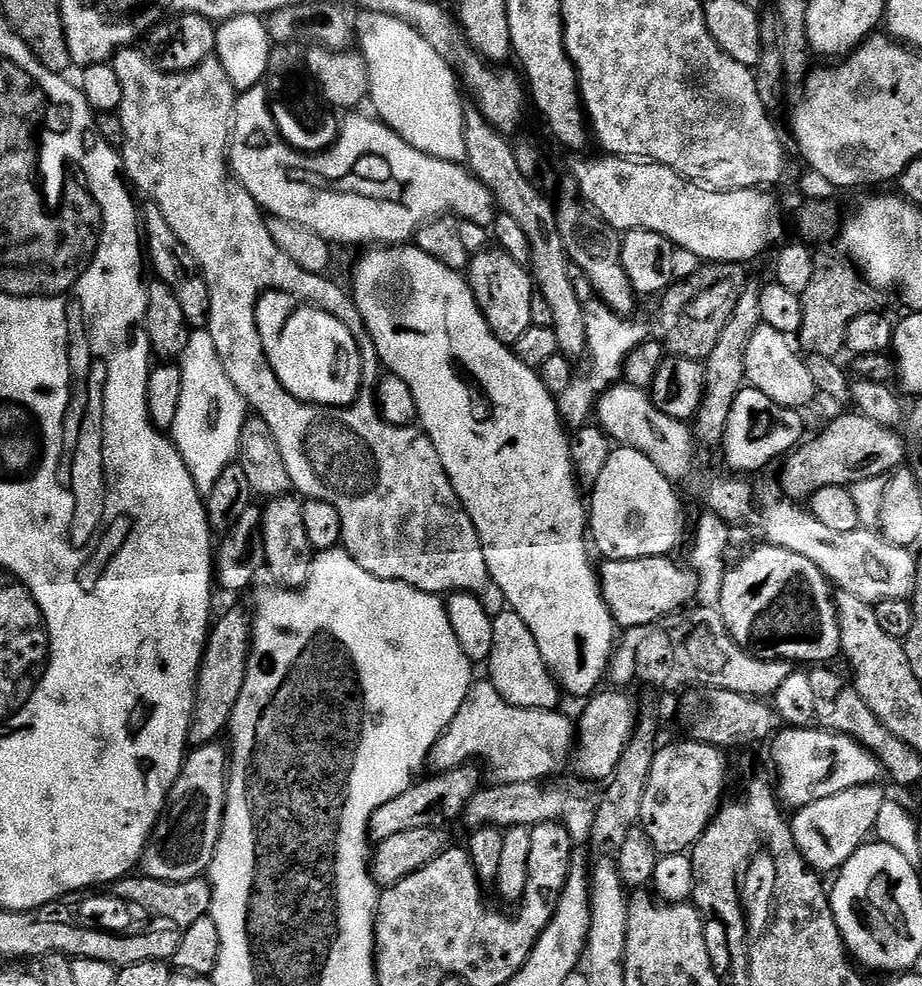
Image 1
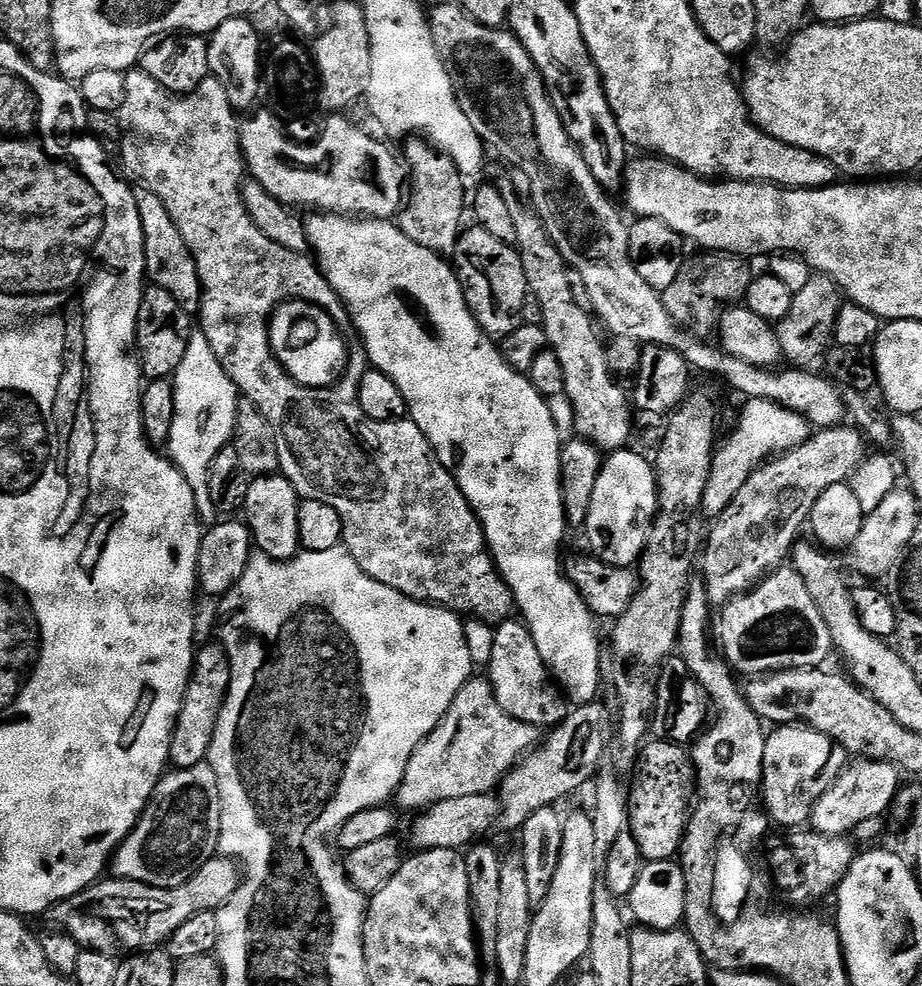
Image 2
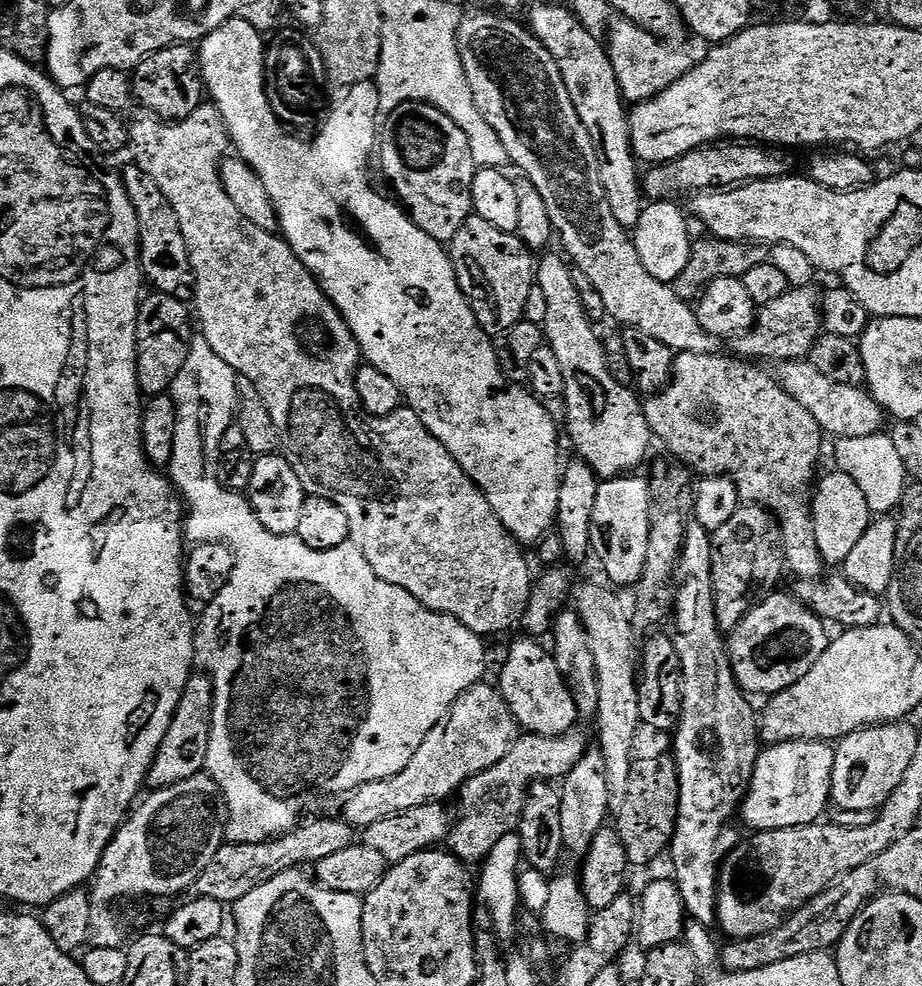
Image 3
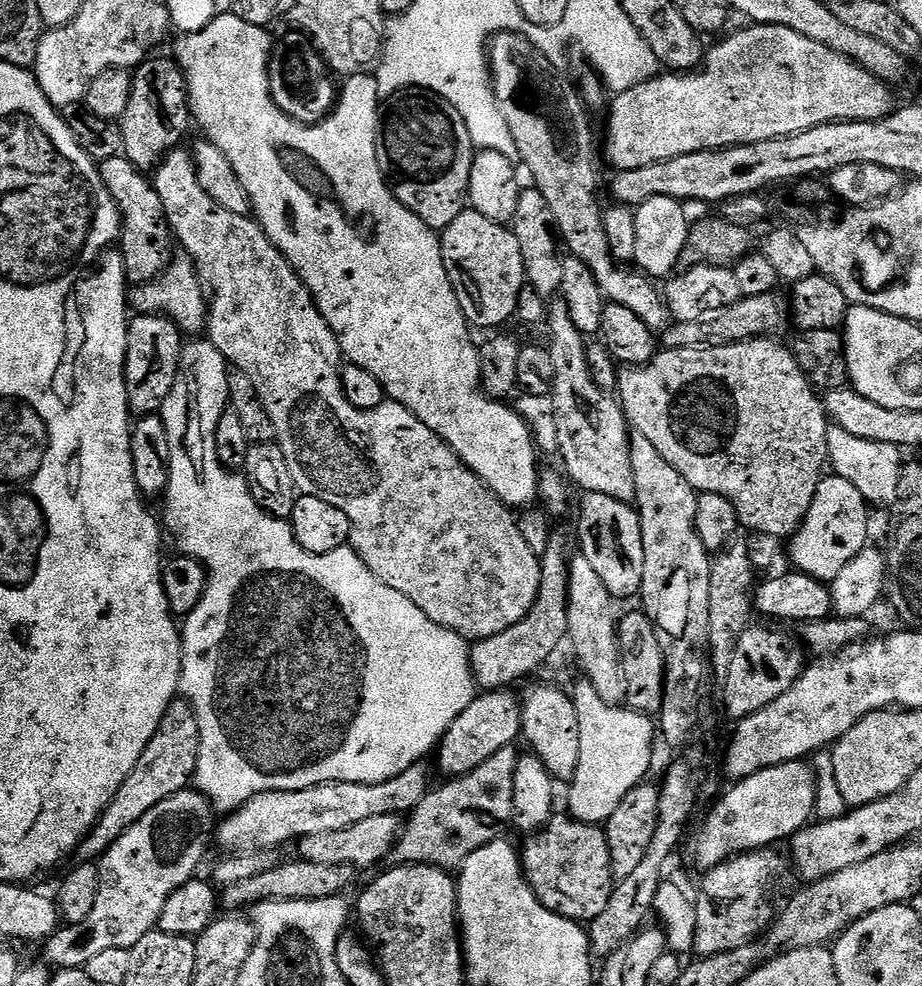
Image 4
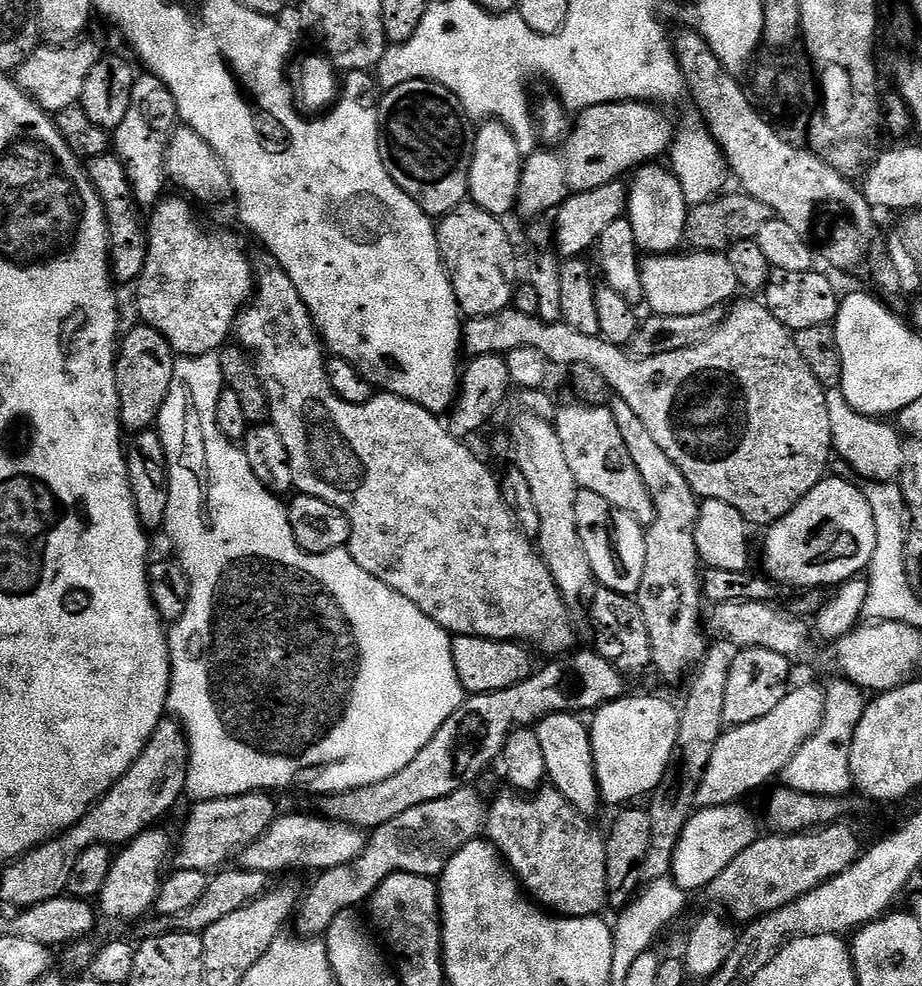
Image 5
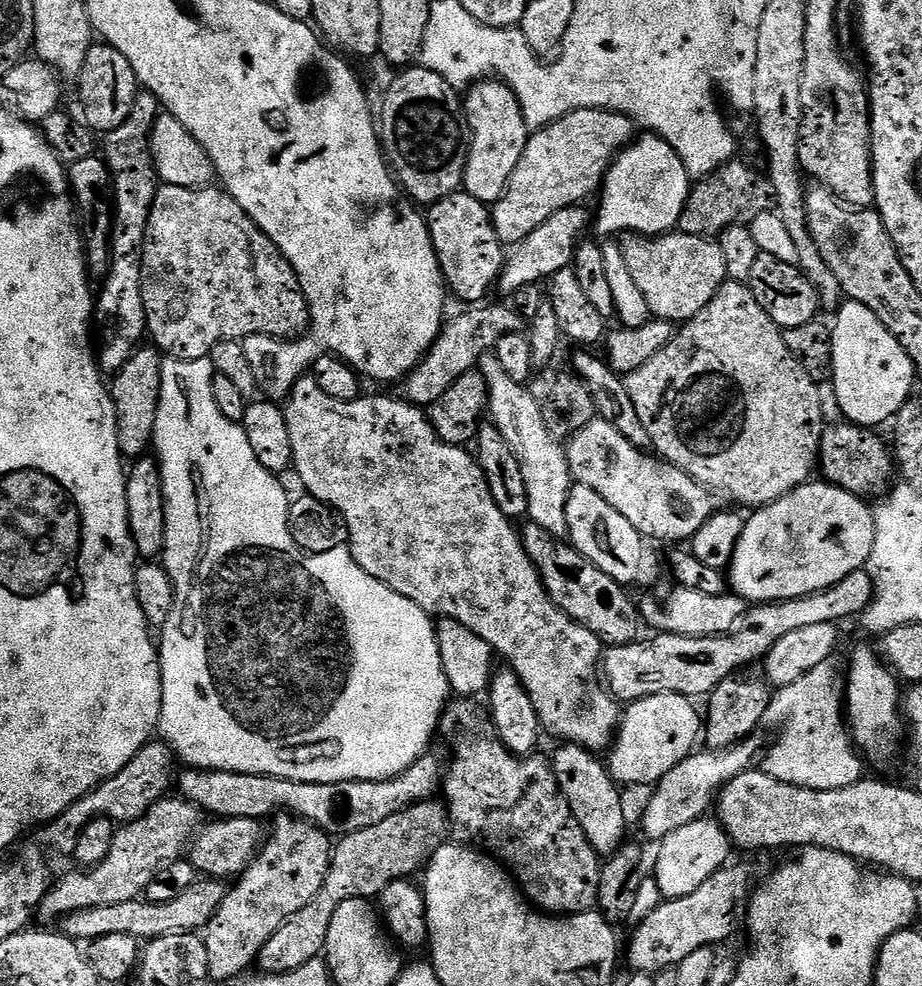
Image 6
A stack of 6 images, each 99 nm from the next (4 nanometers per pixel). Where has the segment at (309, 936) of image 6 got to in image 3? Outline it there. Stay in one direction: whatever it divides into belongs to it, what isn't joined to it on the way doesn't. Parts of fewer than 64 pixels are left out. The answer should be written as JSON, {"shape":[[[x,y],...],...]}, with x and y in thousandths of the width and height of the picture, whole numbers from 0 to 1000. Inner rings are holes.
{"shape":[[[624,737],[608,746],[565,744],[557,753],[553,765],[549,765],[540,777],[531,777],[531,781],[514,785],[514,789],[499,798],[499,825],[496,828],[493,825],[492,835],[484,848],[484,860],[500,877],[524,877],[531,862],[536,862],[544,850],[556,847],[563,841],[568,815],[578,795],[611,792],[618,781],[627,777],[640,759],[637,744],[629,741],[628,737]]]}

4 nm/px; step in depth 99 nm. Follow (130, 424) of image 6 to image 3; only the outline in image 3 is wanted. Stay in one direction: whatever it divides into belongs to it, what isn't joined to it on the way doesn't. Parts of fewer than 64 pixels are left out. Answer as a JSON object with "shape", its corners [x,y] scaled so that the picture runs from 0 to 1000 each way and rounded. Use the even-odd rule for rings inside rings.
{"shape":[[[165,296],[157,299],[152,305],[152,310],[148,318],[148,386],[153,399],[157,403],[177,402],[187,392],[192,379],[197,375],[197,371],[204,362],[204,354],[210,340],[210,333],[204,330],[206,325],[205,309],[191,300],[181,300],[175,296]]]}

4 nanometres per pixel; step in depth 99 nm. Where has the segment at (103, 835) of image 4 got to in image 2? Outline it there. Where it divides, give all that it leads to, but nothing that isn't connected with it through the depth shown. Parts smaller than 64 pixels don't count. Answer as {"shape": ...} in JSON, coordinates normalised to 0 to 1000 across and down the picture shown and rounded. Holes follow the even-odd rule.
{"shape":[[[236,651],[214,656],[213,667],[208,674],[206,692],[197,708],[197,720],[191,729],[189,744],[184,753],[184,772],[191,779],[205,779],[222,774],[236,736],[236,724],[247,707],[249,696],[249,671],[245,659]]]}

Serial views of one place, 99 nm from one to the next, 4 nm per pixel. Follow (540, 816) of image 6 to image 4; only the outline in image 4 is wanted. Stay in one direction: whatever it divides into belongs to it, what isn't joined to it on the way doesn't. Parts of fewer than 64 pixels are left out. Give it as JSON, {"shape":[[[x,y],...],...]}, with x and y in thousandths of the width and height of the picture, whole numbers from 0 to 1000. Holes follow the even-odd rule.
{"shape":[[[619,826],[611,827],[600,827],[593,840],[578,844],[569,851],[573,853],[569,854],[568,860],[566,856],[568,891],[598,925],[604,925],[606,929],[612,929],[616,933],[641,935],[644,931],[649,931],[649,927],[653,927],[654,921],[661,917],[666,900],[659,845],[654,839],[646,840],[645,835],[632,836],[630,832],[624,832]]]}

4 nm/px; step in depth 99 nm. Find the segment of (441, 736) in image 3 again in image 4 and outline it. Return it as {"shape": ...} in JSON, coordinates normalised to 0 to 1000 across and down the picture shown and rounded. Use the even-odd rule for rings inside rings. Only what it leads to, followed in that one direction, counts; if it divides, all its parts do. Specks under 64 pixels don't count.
{"shape":[[[459,774],[445,777],[436,785],[423,789],[413,795],[389,795],[388,793],[367,793],[366,795],[342,795],[332,801],[297,801],[285,803],[271,809],[262,818],[248,823],[247,828],[238,833],[232,845],[235,857],[240,856],[247,866],[257,864],[290,864],[303,861],[303,856],[323,854],[326,849],[336,846],[358,846],[362,842],[375,842],[375,838],[384,838],[397,830],[410,830],[410,826],[434,828],[446,825],[447,820],[458,813],[458,809],[466,801],[464,783]]]}

